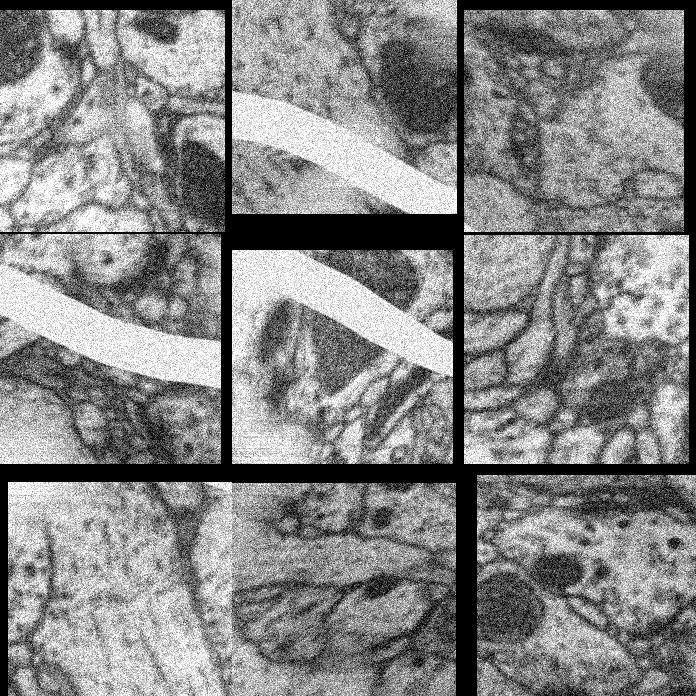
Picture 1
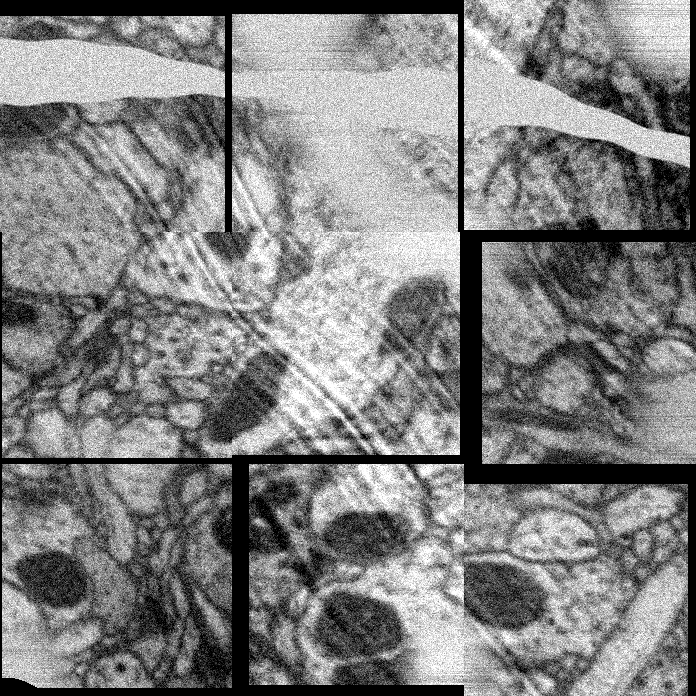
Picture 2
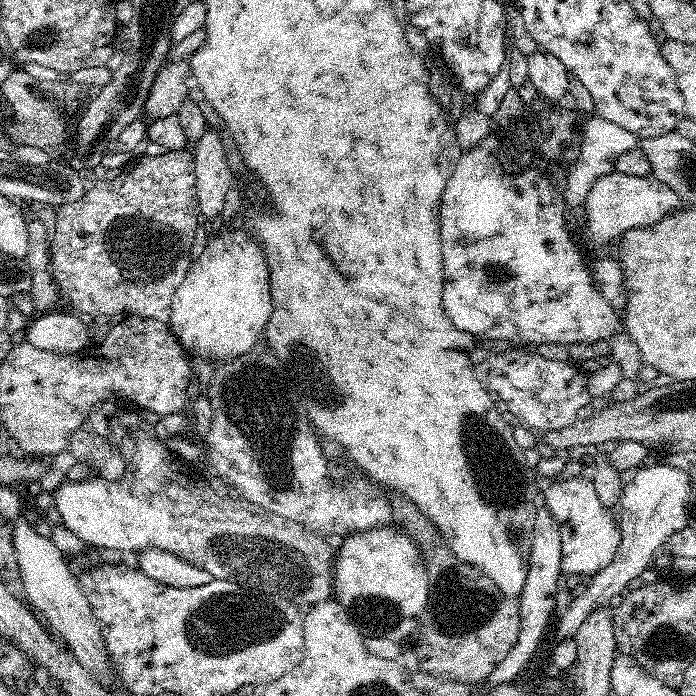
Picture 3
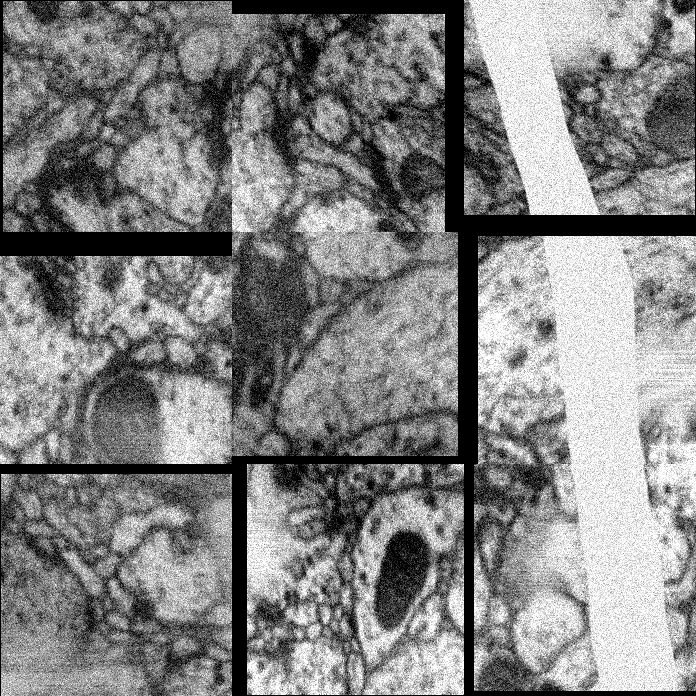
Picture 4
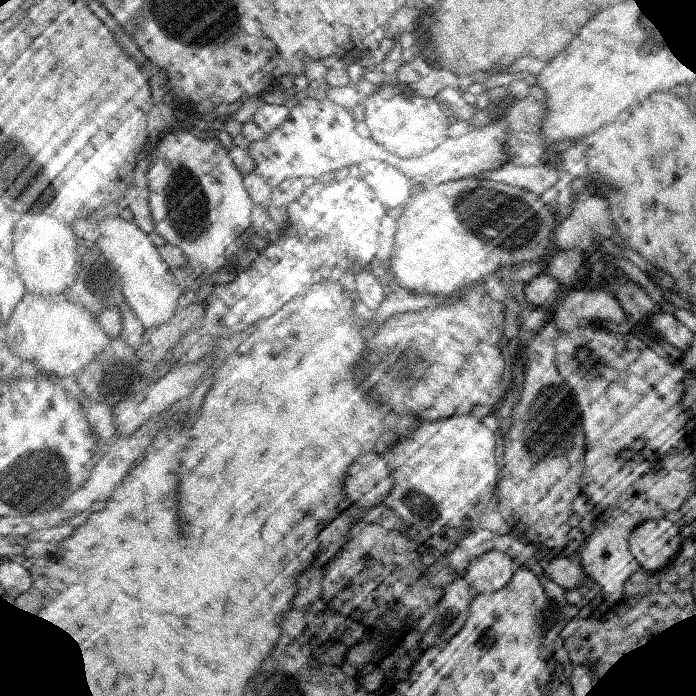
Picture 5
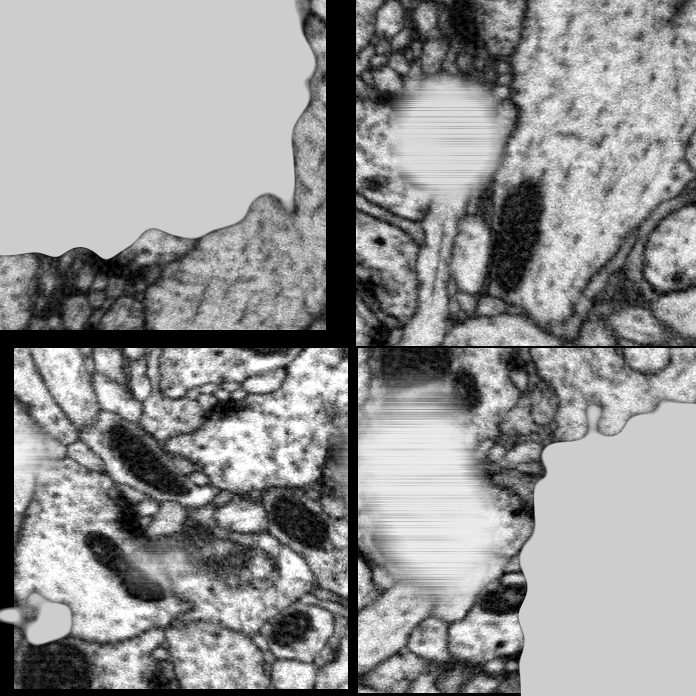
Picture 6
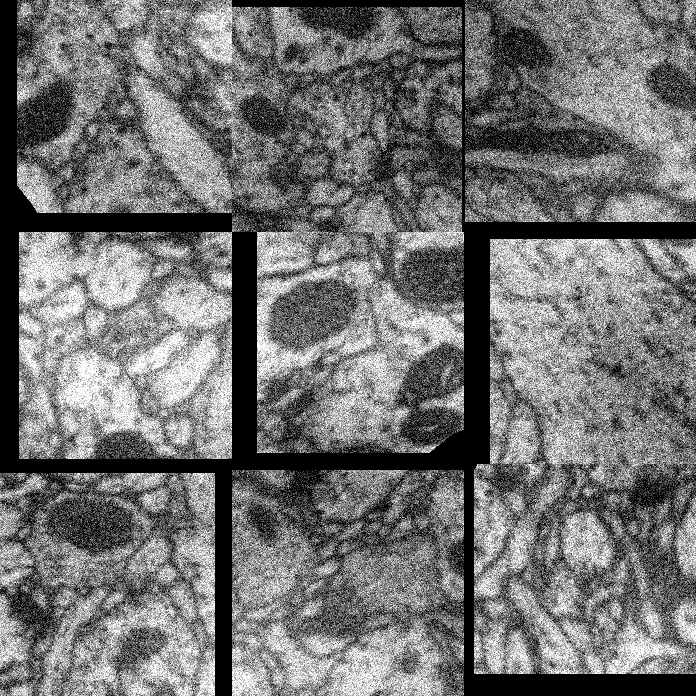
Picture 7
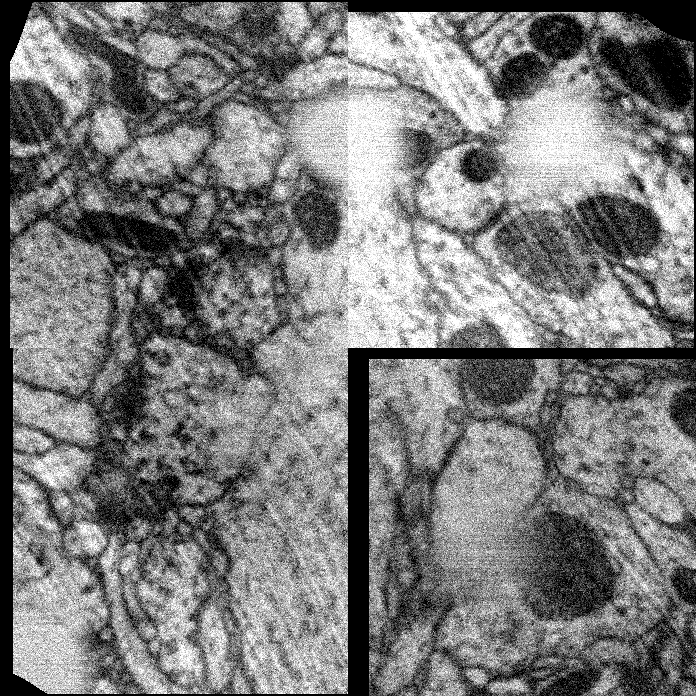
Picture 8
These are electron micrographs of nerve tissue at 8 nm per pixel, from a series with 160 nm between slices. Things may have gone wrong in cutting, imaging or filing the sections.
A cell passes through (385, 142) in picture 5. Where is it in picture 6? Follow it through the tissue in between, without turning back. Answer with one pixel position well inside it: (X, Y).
(387, 157)

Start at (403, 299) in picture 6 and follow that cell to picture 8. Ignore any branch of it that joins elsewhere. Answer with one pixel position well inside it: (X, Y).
(198, 76)

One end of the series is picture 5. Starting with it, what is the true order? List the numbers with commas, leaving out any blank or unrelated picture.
5, 4, 7, 2, 3, 8, 1, 6

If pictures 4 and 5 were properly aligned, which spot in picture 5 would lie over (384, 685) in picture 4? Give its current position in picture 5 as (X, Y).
(129, 106)

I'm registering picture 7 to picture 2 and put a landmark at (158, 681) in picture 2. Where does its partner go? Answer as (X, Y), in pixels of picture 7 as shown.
(342, 662)

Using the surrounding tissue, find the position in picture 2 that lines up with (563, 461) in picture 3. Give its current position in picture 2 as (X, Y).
(154, 396)

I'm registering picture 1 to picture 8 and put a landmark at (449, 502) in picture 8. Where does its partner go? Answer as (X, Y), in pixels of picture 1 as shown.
(230, 557)

